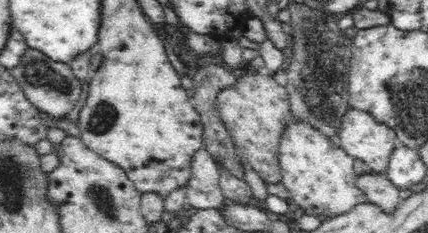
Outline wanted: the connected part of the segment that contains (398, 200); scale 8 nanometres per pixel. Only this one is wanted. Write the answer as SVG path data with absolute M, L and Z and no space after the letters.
M370 171L369 174L357 175L356 187L359 187L368 202L385 213L395 212L403 201L404 194L383 173Z

